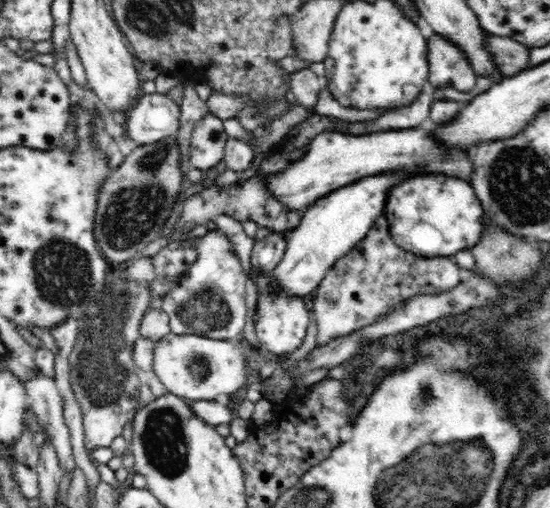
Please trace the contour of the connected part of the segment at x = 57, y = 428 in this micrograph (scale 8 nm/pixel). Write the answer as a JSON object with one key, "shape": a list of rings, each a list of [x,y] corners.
{"shape":[[[38,369],[33,372],[33,377],[25,382],[24,388],[42,427],[40,433],[52,438],[61,468],[71,476],[77,466],[69,441],[70,429],[64,423],[64,404],[55,380]]]}

